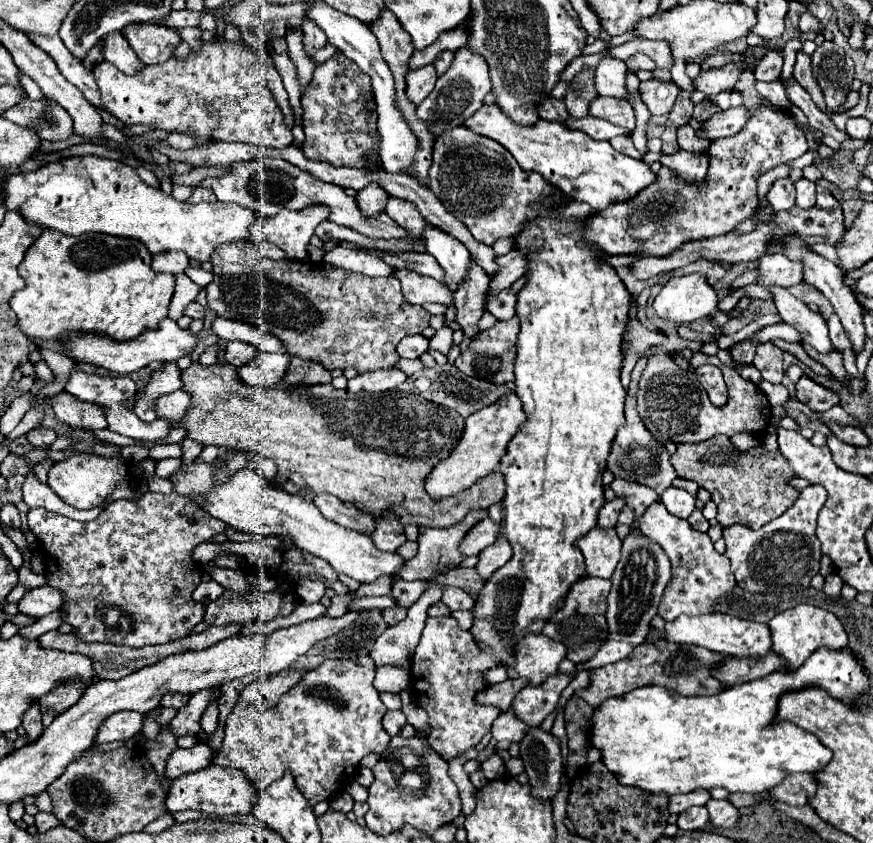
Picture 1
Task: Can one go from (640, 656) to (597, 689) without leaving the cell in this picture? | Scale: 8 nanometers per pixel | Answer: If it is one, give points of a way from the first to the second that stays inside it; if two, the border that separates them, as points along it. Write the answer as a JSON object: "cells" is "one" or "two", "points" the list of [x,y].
{"cells":"one","points":[[621,668],[608,692]]}

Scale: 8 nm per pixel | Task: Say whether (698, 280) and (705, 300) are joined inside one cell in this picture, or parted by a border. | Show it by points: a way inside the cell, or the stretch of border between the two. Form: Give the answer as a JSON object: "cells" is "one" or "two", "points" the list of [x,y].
{"cells":"one","points":[[703,290]]}

